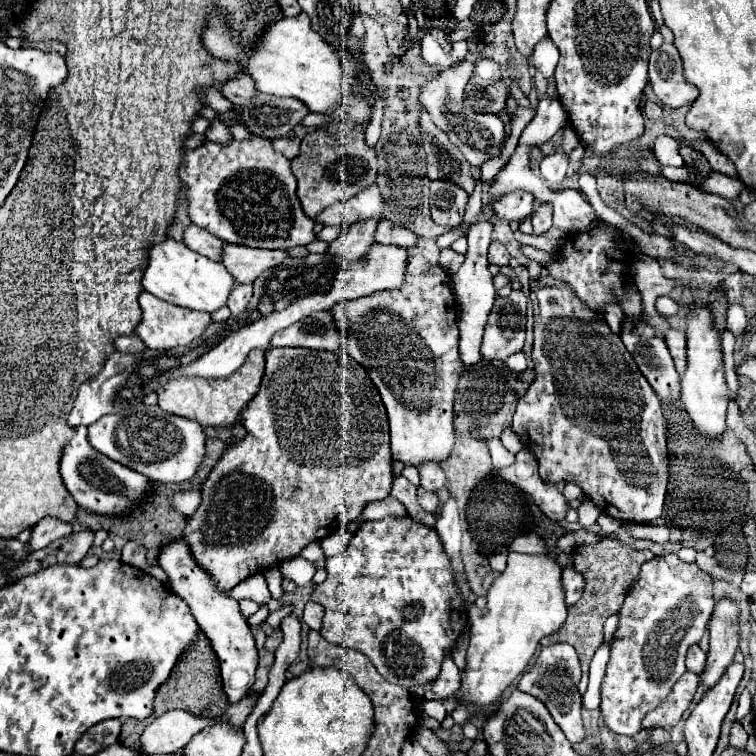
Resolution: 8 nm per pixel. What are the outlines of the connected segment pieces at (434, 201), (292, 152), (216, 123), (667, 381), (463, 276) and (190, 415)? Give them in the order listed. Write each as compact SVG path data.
M430 182L432 220L442 226L458 226L464 218L468 194L452 182Z
M284 136L284 138L276 138L276 140L272 140L272 146L274 146L276 152L284 154L284 156L290 160L290 158L294 158L294 156L298 154L300 140L294 138L294 136L292 136L292 138L290 138L290 136Z
M212 120L212 128L206 132L206 138L214 140L214 142L220 142L220 144L228 144L228 142L234 140L228 126L224 126L220 120Z
M624 318L624 330L622 330L620 338L622 338L624 346L628 348L628 352L632 354L632 358L636 360L644 378L650 382L650 386L658 394L658 398L660 400L678 400L680 398L680 374L674 368L674 362L672 362L666 342L664 342L664 336L658 330L654 330L650 324L646 324L644 320Z
M480 220L474 222L468 230L468 252L466 252L466 260L460 266L460 270L456 274L452 274L450 282L452 282L452 290L454 290L454 298L458 300L458 328L460 328L460 360L464 362L464 366L468 364L476 364L480 360L480 342L482 342L482 330L486 326L488 314L492 310L494 298L496 298L496 290L492 286L492 274L490 274L490 264L488 264L488 246L492 240L492 232L494 232L494 224L490 220Z
M252 350L244 362L244 366L232 374L226 380L204 380L204 378L176 378L156 390L158 394L158 406L168 412L176 414L188 420L196 420L202 426L212 428L230 428L236 422L240 422L240 414L244 406L256 396L256 390L260 388L264 376L264 352Z

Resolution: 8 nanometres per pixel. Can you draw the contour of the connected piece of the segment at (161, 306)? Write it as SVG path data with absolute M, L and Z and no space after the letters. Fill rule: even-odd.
M142 292L138 300L140 300L140 308L142 308L144 316L136 328L136 336L152 350L170 350L176 346L188 346L204 334L204 328L208 328L212 324L212 318L208 312L180 308L180 306L170 304L170 302L158 300L156 296L152 296L148 292Z

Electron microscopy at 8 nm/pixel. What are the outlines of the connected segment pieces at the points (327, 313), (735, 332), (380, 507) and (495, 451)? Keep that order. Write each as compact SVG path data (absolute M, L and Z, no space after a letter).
M324 310L276 332L272 344L276 348L314 348L338 352L342 346L342 334L336 330L332 310Z
M730 304L728 308L728 318L726 318L726 330L734 336L740 338L748 328L748 316L746 310L740 304Z
M388 496L380 502L372 502L372 506L364 508L362 520L380 520L380 518L410 518L406 506L396 498Z
M490 438L490 440L486 440L486 444L488 444L488 448L490 448L492 462L494 462L494 466L496 466L496 468L508 466L508 464L512 464L512 462L514 462L514 458L516 458L516 456L514 456L510 450L506 450L506 448L504 448L504 444L500 442L500 438Z

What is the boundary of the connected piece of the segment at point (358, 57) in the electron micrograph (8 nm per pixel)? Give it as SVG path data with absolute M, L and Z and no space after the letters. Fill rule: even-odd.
M216 10L216 14L208 18L208 28L204 30L204 46L216 58L240 60L244 72L256 80L256 88L260 92L302 100L310 108L310 112L318 112L318 114L336 112L342 104L348 104L348 92L364 76L368 76L368 82L362 82L362 86L370 92L376 90L370 78L370 70L366 68L364 62L362 42L358 42L356 50L345 50L342 56L336 46L328 44L324 38L320 38L320 34L312 30L310 18L304 12L294 18L284 18L284 22L272 24L264 32L264 38L260 38L256 50L246 52L228 34L222 14Z

